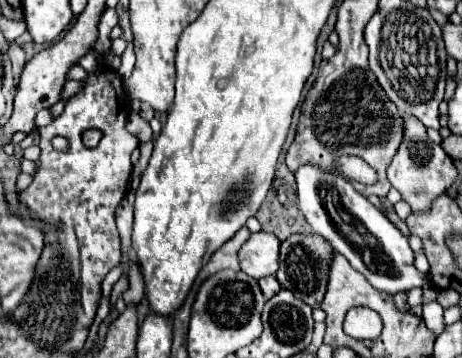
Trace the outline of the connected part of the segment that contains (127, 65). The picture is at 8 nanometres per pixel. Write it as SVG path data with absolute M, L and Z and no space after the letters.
M128 44L128 48L124 50L124 54L122 54L122 64L120 64L120 68L118 68L118 76L122 78L122 80L126 80L128 76L130 76L130 72L132 72L132 68L134 68L134 50L132 50L132 44Z

